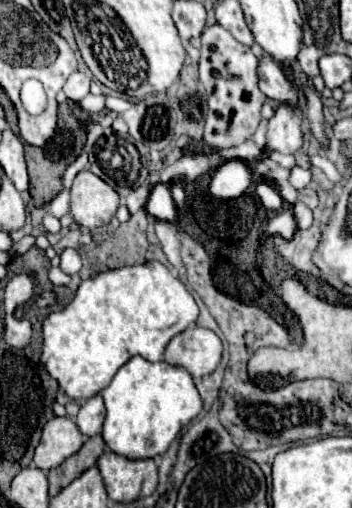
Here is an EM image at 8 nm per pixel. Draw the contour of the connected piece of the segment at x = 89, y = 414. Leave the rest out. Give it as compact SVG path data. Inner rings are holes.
M96 394L80 404L76 424L80 432L88 438L102 432L102 422L104 422L104 402L102 402L102 396Z

